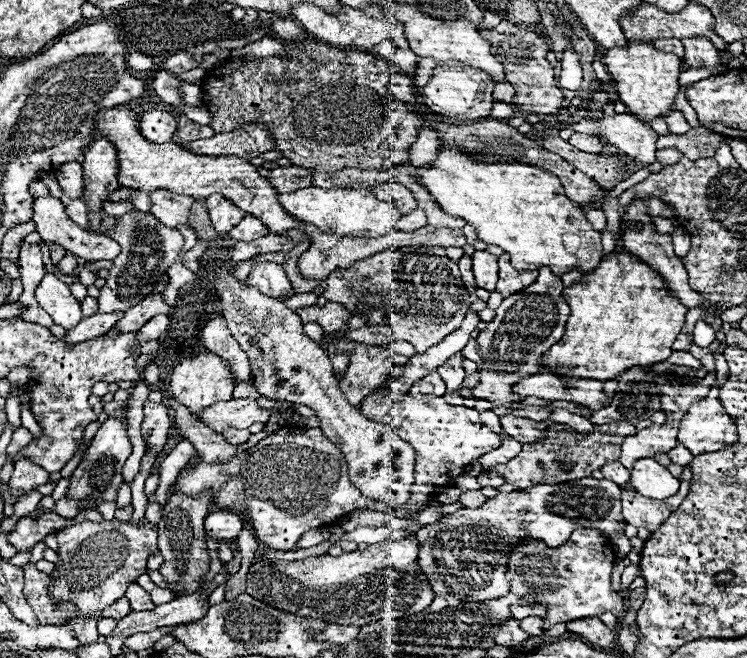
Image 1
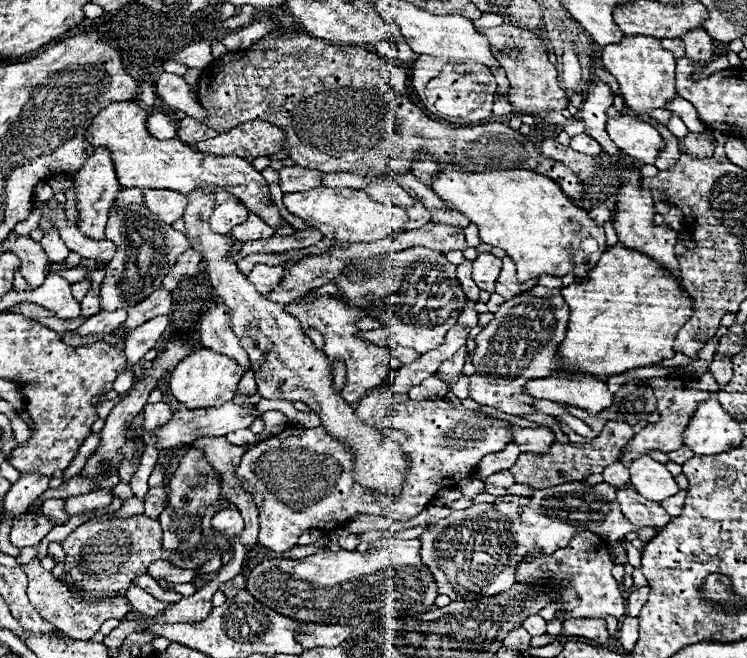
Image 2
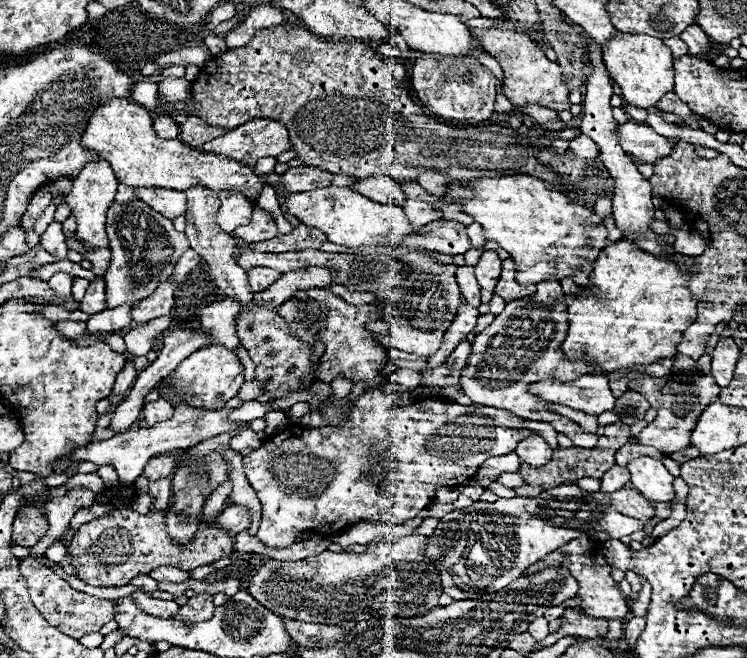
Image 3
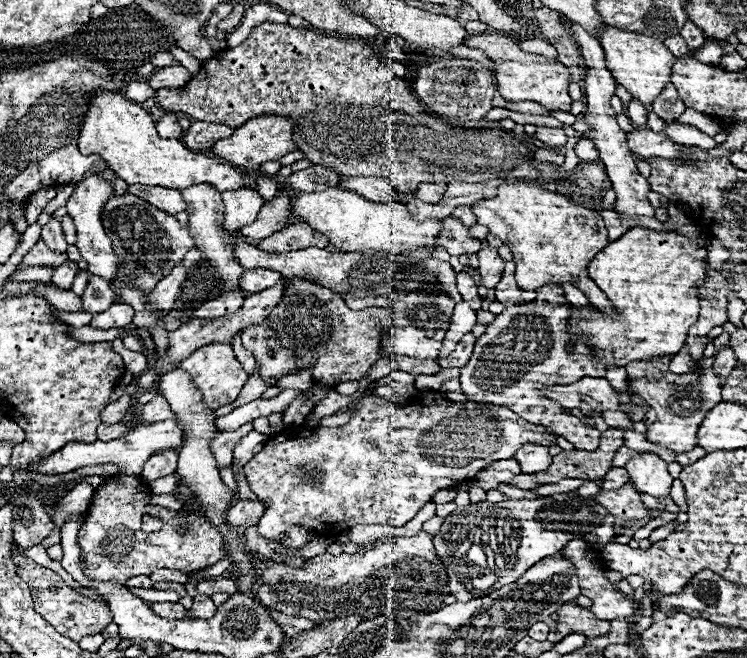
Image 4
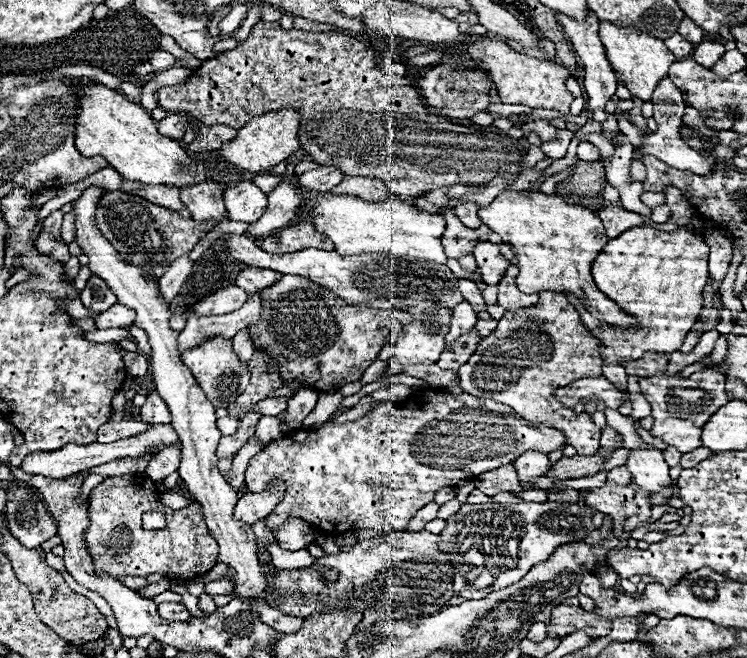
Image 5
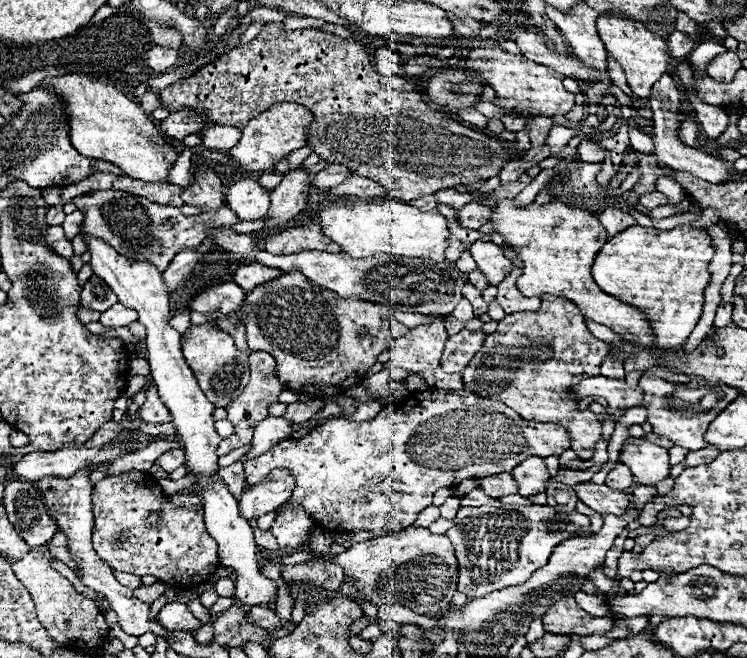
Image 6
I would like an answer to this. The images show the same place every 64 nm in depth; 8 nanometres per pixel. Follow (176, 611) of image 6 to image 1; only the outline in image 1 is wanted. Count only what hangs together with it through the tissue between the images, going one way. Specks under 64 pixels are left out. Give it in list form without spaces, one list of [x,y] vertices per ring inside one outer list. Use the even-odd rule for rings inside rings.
[[[130,584],[128,590],[126,590],[126,598],[130,600],[130,606],[132,610],[136,612],[146,612],[146,610],[152,610],[156,608],[150,594],[146,590],[142,590],[138,584]]]

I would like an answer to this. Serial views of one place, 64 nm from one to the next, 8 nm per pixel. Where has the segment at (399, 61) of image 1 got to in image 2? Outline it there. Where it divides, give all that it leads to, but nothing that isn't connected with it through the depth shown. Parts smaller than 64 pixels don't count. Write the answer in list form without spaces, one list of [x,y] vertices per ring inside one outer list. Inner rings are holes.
[[[398,38],[396,44],[398,44],[398,52],[400,52],[400,54],[398,54],[398,60],[400,60],[402,64],[412,64],[416,58],[419,58],[420,55],[410,49],[410,46],[406,44],[406,40]]]

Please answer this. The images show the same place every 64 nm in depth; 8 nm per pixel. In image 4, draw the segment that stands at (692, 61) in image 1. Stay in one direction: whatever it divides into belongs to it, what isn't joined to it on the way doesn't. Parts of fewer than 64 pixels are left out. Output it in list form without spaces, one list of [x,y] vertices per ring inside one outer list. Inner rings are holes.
[[[690,20],[682,26],[680,36],[690,44],[690,50],[696,50],[696,48],[700,48],[704,44],[704,32]]]

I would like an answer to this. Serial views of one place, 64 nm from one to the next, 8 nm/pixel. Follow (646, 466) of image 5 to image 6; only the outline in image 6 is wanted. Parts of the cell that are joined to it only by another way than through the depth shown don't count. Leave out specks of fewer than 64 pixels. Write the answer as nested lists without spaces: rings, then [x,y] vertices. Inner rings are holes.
[[[628,438],[620,450],[620,462],[638,478],[638,484],[656,484],[668,476],[668,450],[646,438]]]

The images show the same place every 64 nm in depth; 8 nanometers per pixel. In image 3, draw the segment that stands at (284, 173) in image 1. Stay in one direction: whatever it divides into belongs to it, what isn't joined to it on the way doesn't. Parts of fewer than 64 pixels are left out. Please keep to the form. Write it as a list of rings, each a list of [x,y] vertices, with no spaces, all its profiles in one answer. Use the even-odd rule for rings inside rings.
[[[300,166],[300,168],[290,168],[282,176],[282,184],[288,192],[308,192],[314,188],[326,188],[332,186],[334,174],[320,170],[316,166]]]

